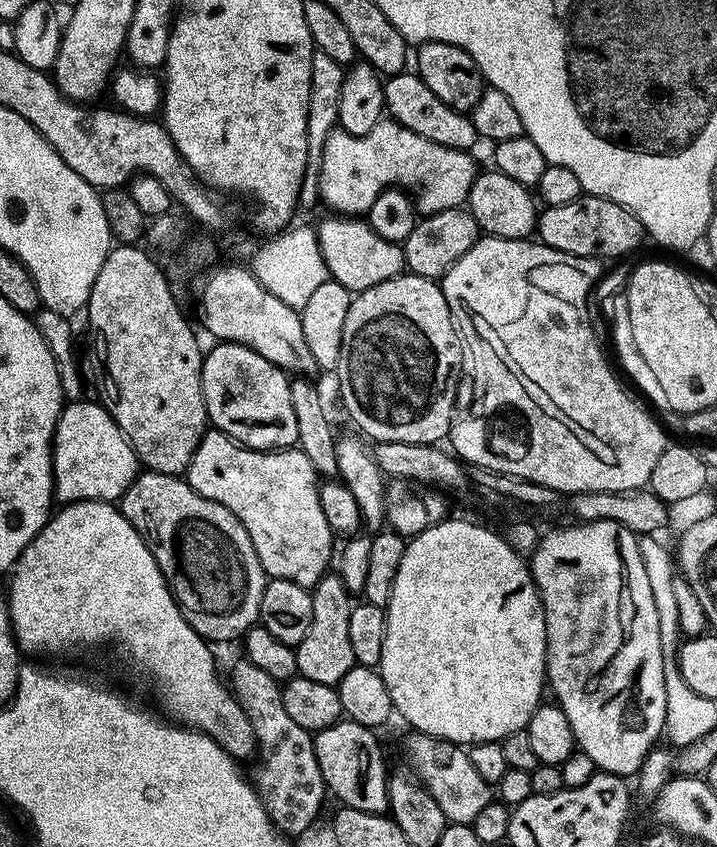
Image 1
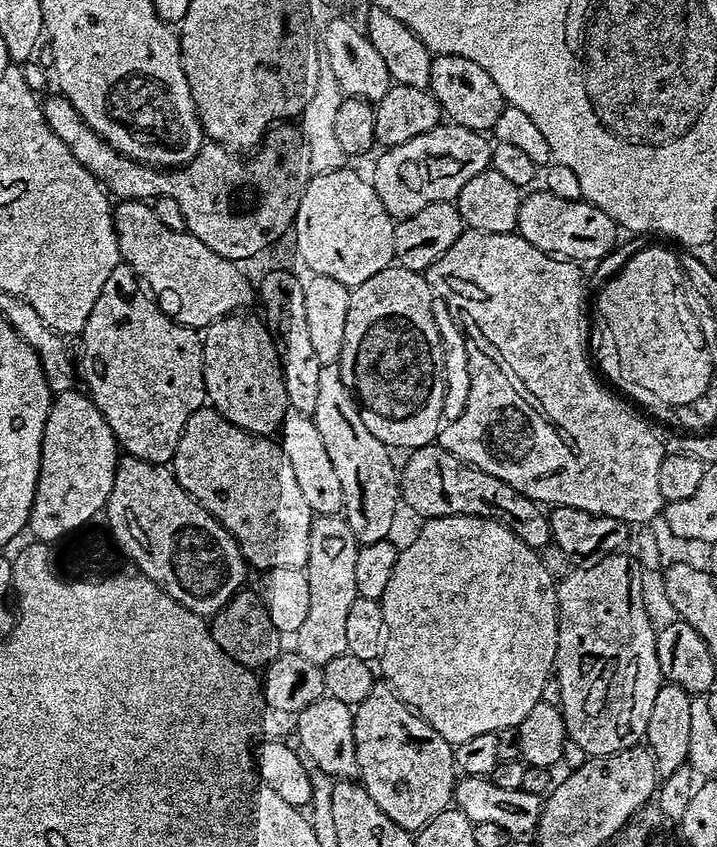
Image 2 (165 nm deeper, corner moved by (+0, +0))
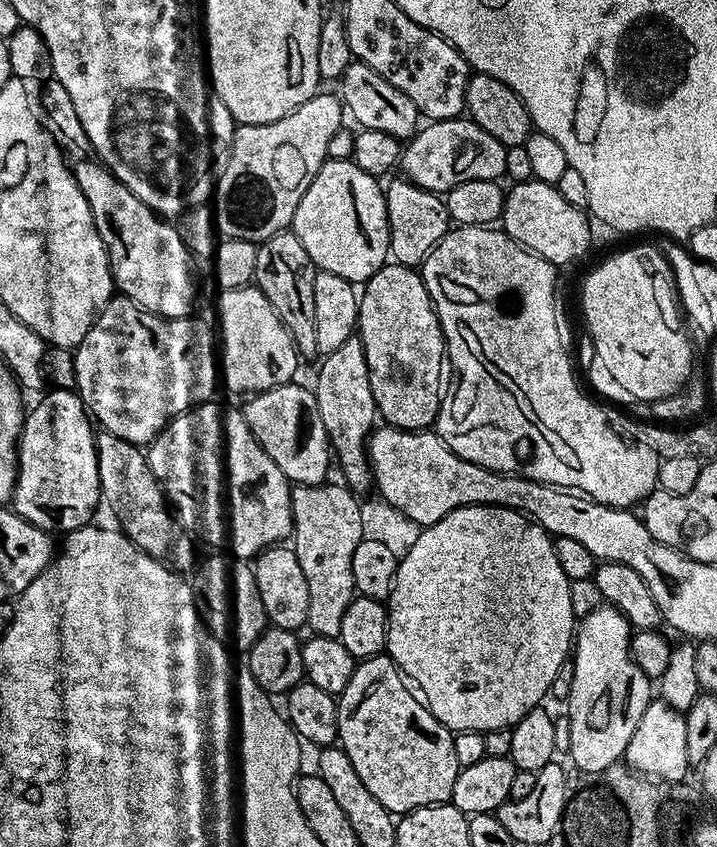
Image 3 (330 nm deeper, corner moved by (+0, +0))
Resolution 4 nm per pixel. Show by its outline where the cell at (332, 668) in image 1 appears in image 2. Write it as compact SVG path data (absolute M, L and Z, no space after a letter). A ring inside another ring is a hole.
M313 515L310 526L310 554L308 555L308 581L310 582L310 610L302 626L294 634L295 651L318 665L324 665L348 651L346 646L346 617L356 601L354 562L358 558L360 541L354 538L343 515Z

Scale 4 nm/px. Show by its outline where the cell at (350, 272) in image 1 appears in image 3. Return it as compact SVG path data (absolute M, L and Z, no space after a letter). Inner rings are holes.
M352 159L324 161L314 182L310 182L310 190L302 194L302 202L298 202L298 210L294 210L290 225L291 231L296 233L298 242L306 246L306 254L310 254L319 271L338 274L338 278L346 278L354 286L360 286L389 263L390 230L384 193L381 181L366 174L366 170L359 168Z

